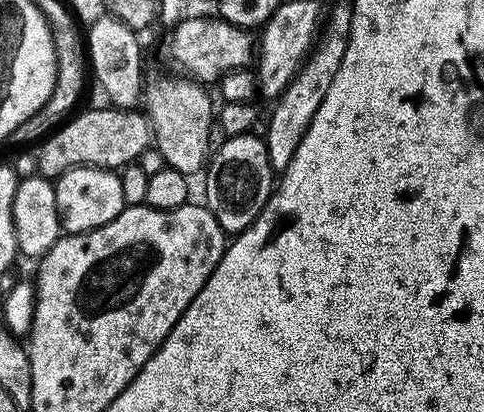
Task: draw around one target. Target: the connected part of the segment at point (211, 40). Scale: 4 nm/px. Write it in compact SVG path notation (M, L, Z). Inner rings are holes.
M193 16L185 20L169 36L169 56L190 77L198 81L220 81L226 72L245 70L255 60L255 40L248 31L220 18L208 20L205 16Z

